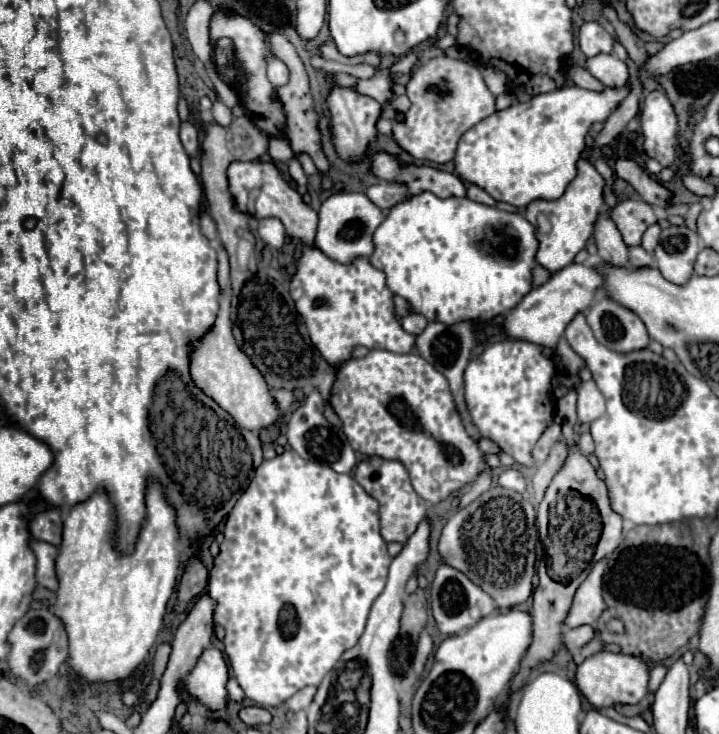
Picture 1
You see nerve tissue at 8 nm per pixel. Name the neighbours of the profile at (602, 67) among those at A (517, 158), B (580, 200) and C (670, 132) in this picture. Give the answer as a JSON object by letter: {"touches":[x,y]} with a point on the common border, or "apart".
{"A":{"touches":[616,87]},"B":"apart","C":"apart"}

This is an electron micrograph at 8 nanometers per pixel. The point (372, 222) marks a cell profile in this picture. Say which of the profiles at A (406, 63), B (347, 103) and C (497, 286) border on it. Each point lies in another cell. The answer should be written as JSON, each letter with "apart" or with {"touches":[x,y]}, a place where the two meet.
{"A":"apart","B":"apart","C":{"touches":[373,234]}}

